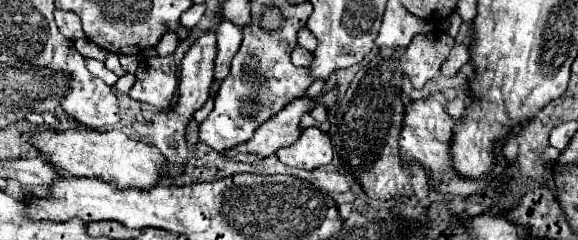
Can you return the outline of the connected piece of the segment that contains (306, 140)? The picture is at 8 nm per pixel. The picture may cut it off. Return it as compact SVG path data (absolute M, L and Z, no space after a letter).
M308 127L294 145L280 149L276 155L288 167L312 171L328 165L334 157L334 151L328 135L324 135L318 127Z

